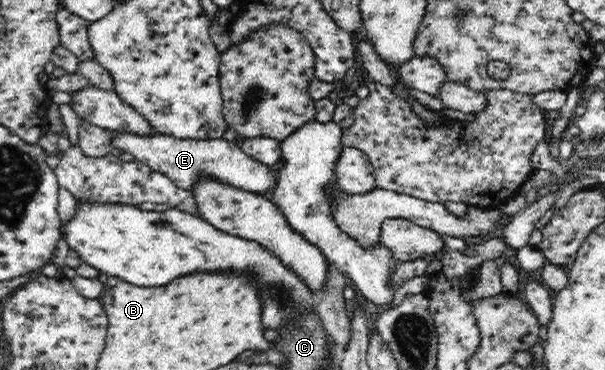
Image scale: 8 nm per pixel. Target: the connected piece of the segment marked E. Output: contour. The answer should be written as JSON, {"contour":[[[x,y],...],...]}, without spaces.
{"contour":[[[117,132],[112,145],[117,153],[133,154],[135,160],[147,165],[153,172],[165,175],[182,190],[190,190],[199,178],[205,178],[205,176],[216,178],[241,190],[269,195],[275,183],[276,172],[272,172],[269,165],[249,157],[241,150],[241,147],[223,138],[195,140],[178,139],[169,135],[141,137],[131,133]]]}

